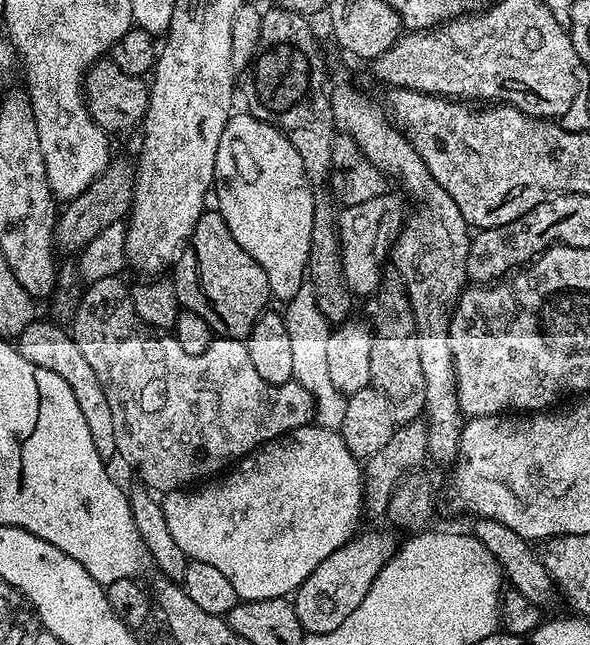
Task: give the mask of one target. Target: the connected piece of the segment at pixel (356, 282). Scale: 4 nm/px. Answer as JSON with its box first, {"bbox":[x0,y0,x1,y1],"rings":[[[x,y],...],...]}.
{"bbox":[336,194,402,298],"rings":[[[385,194],[378,198],[370,198],[370,202],[358,202],[341,207],[336,221],[340,227],[344,281],[357,297],[367,298],[375,292],[385,275],[386,254],[391,253],[394,237],[402,226],[400,204],[392,194]]]}

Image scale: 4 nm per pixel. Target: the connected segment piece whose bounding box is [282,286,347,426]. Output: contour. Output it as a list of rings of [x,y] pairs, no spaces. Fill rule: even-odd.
[[[301,286],[298,294],[294,294],[294,298],[287,301],[285,308],[288,309],[283,309],[282,315],[286,322],[286,330],[290,330],[294,357],[292,380],[301,384],[316,399],[316,416],[321,425],[339,426],[343,422],[347,399],[345,393],[339,392],[334,386],[334,381],[330,379],[330,365],[326,354],[326,345],[330,343],[328,319],[324,317],[322,310],[318,310],[314,294],[308,286]]]

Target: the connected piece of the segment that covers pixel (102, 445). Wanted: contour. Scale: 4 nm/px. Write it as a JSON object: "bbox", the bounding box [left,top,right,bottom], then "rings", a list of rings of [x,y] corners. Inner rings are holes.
{"bbox":[14,318,116,458],"rings":[[[39,318],[33,319],[26,326],[19,336],[15,337],[14,343],[20,356],[34,366],[54,370],[58,378],[66,381],[66,386],[74,390],[74,398],[78,400],[78,407],[86,417],[86,422],[90,425],[90,435],[94,438],[94,446],[98,446],[98,454],[105,458],[116,456],[116,443],[114,442],[114,417],[110,415],[110,406],[106,403],[106,393],[102,391],[102,382],[98,382],[98,377],[94,375],[94,369],[86,363],[86,357],[82,355],[82,350],[72,340],[71,331],[64,332],[59,323],[47,322],[43,324]]]}

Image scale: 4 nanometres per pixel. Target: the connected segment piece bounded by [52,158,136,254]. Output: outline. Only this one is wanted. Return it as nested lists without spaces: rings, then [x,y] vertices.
[[[109,159],[106,170],[82,190],[72,200],[63,205],[62,211],[56,217],[56,229],[52,235],[52,242],[57,253],[72,252],[79,254],[90,242],[90,238],[98,238],[106,226],[117,224],[127,217],[132,207],[136,169],[133,161]]]

